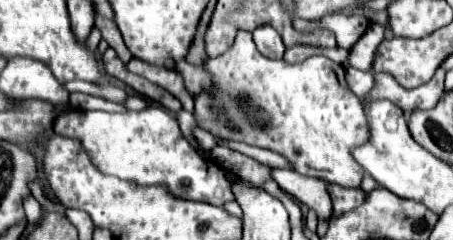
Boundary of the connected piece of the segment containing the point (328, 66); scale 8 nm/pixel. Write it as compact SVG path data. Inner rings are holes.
M238 31L232 47L224 55L204 63L204 69L212 75L212 89L194 95L196 123L222 139L234 139L280 153L288 159L290 167L302 175L318 177L340 187L360 187L364 169L350 155L350 149L362 145L368 139L368 131L360 101L348 91L344 81L340 81L344 71L338 73L336 63L322 55L312 57L312 67L290 67L286 61L276 59L246 59L246 43L252 45L250 33Z

